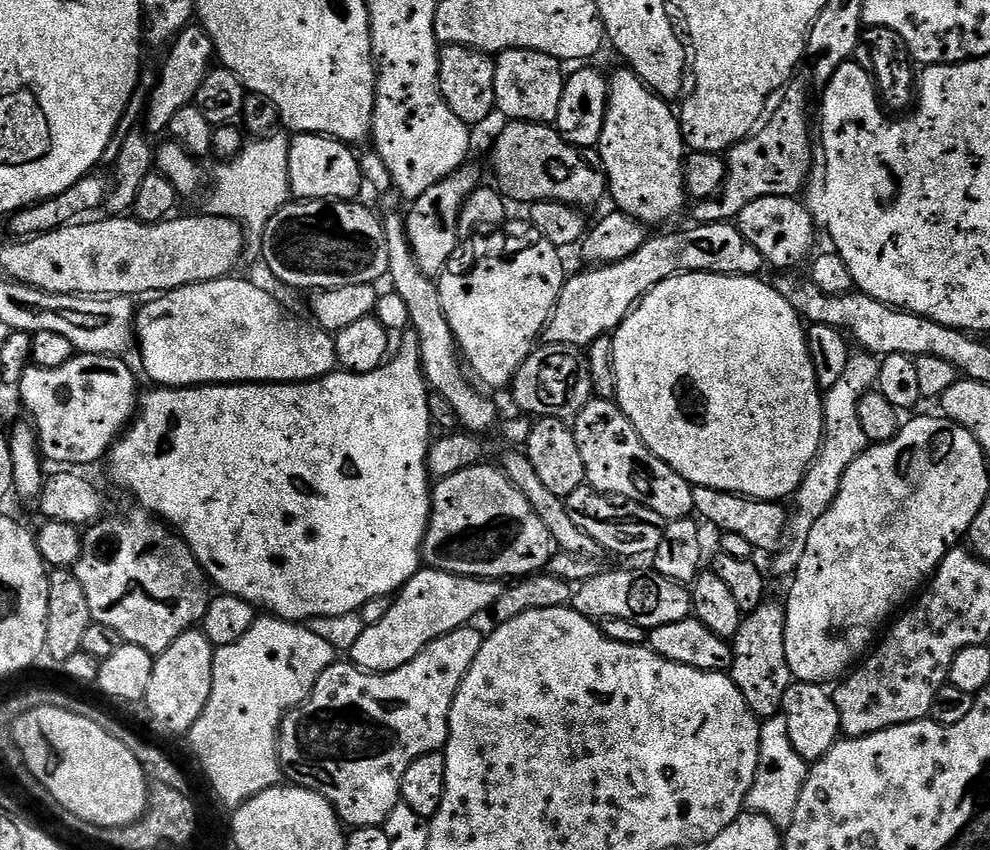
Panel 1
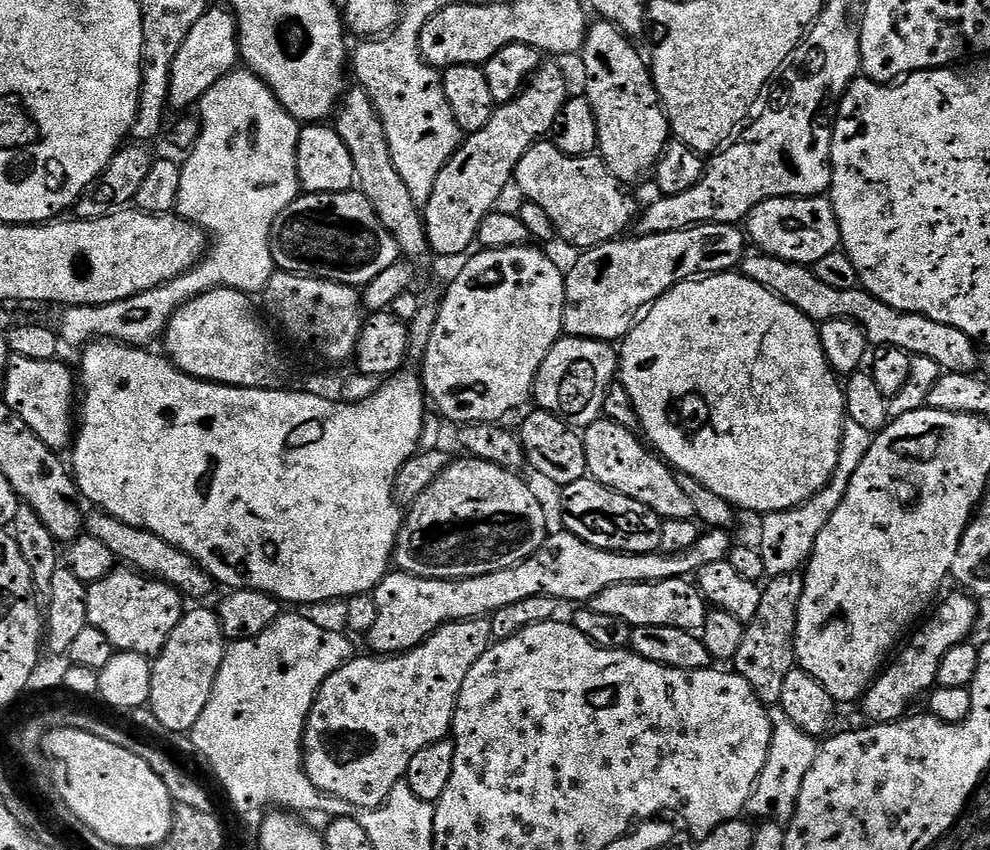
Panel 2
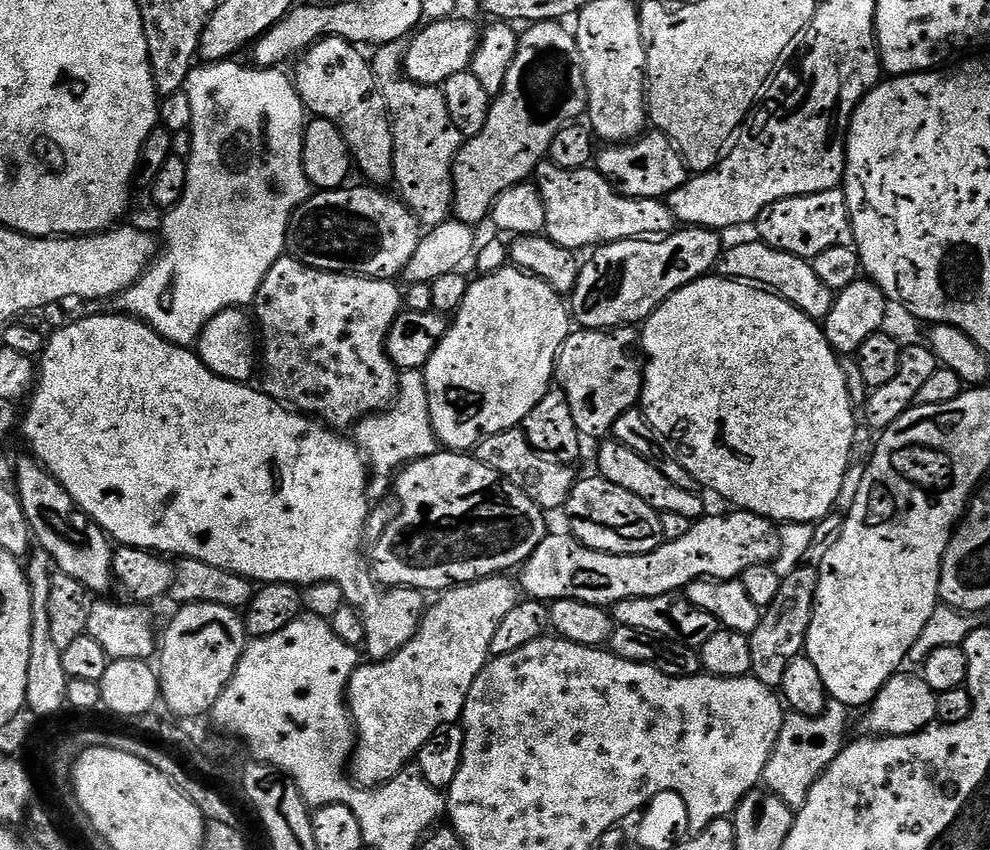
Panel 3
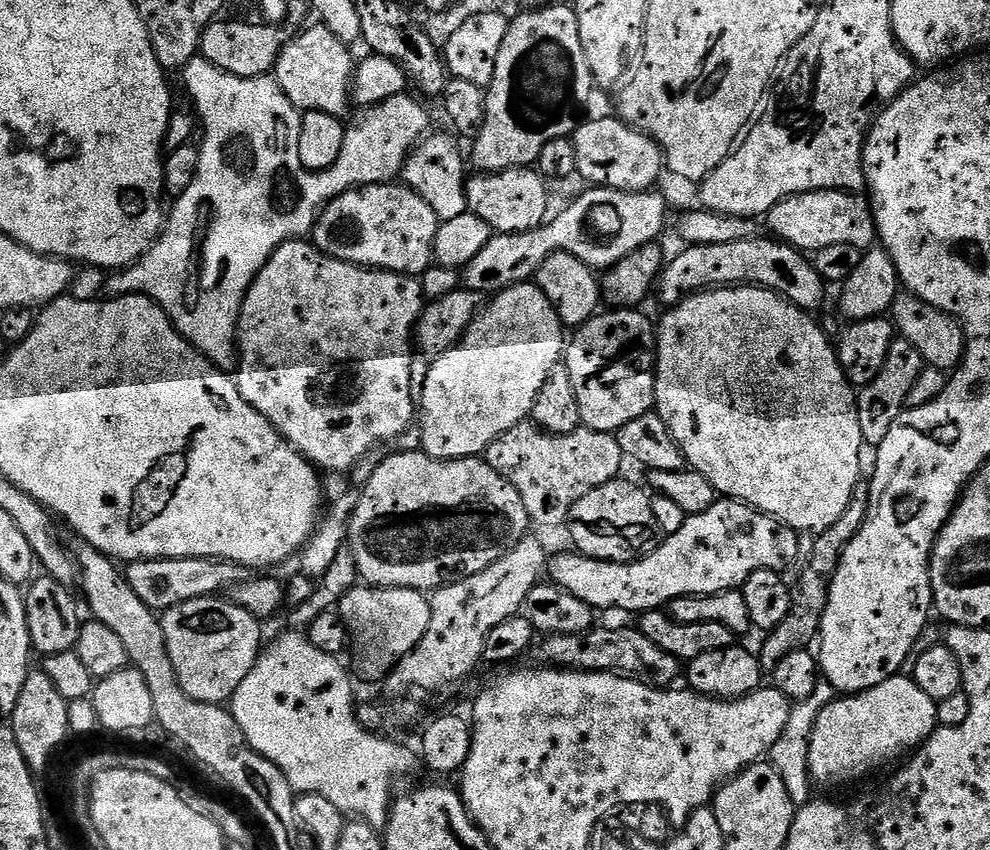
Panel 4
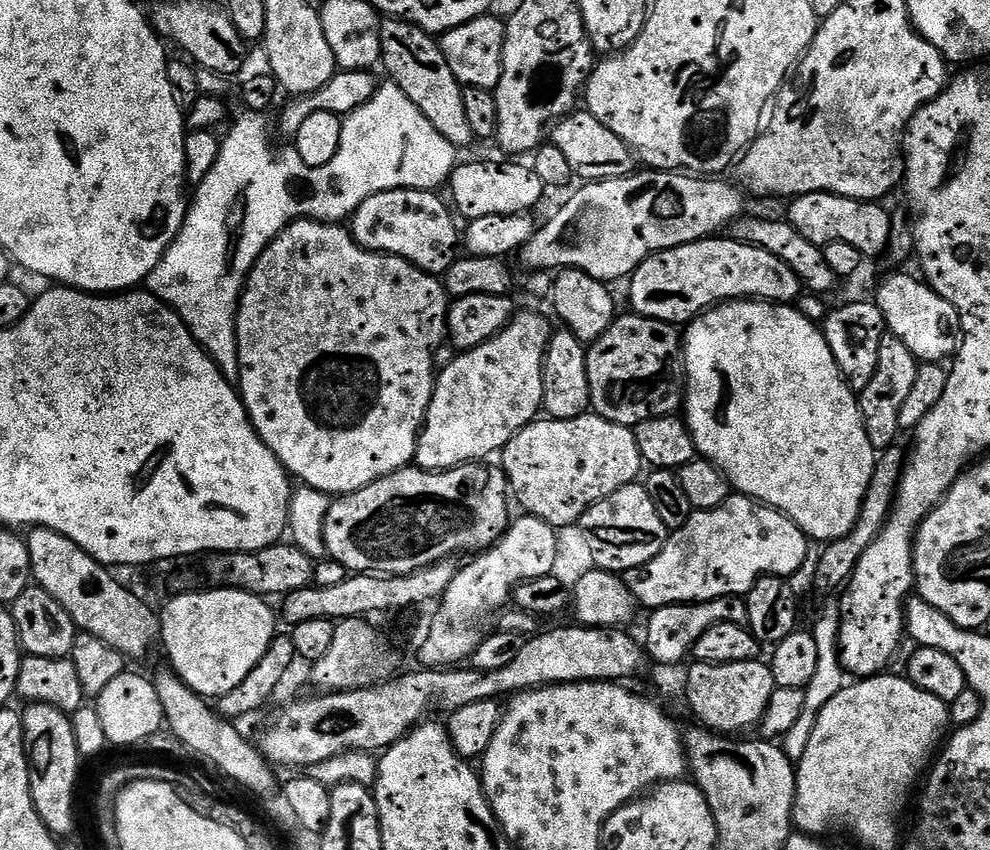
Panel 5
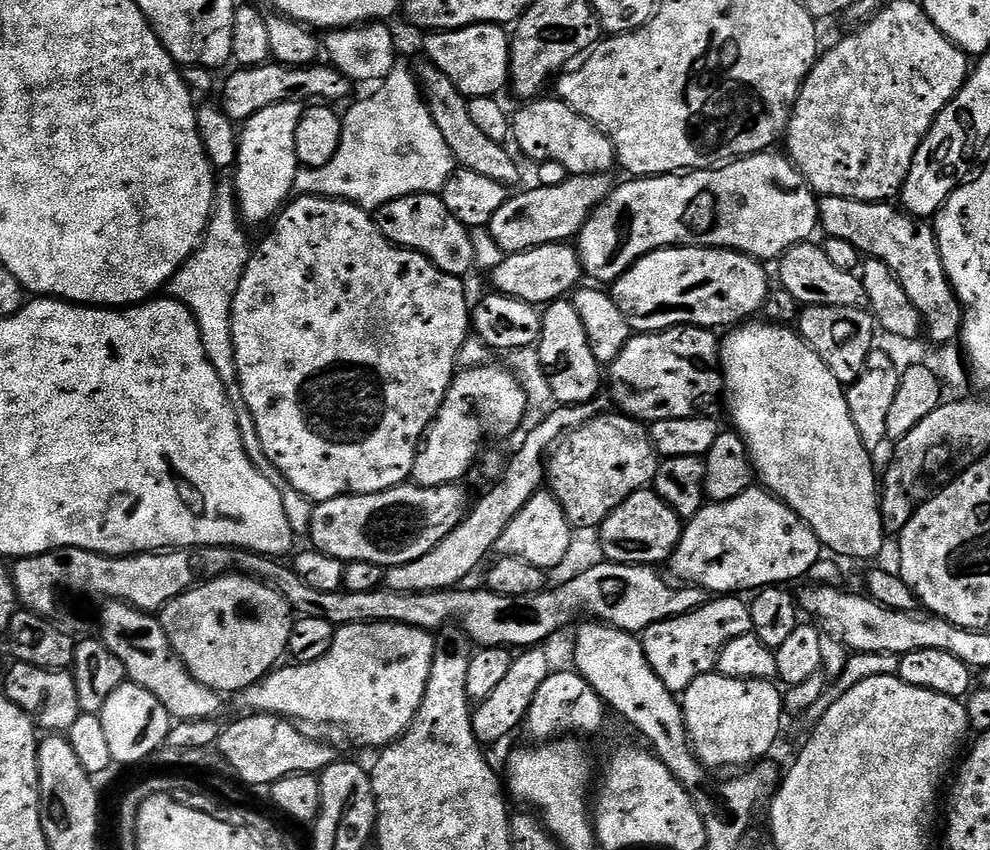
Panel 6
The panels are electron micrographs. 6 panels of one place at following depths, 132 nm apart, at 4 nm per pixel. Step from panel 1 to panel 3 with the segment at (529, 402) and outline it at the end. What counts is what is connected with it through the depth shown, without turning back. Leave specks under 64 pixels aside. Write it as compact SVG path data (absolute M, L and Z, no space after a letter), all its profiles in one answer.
M625 326L573 331L556 355L554 380L566 402L570 402L570 414L574 414L574 426L578 426L581 437L607 437L619 416L639 405L640 391L644 389L637 329Z

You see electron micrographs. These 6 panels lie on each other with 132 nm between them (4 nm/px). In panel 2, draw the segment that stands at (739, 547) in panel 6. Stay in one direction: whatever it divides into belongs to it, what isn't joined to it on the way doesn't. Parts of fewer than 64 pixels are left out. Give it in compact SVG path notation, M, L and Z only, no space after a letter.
M713 528L705 531L701 535L700 539L696 541L693 548L688 548L684 552L678 552L675 554L657 554L656 552L647 552L646 554L634 554L633 552L607 552L601 548L595 548L590 546L582 538L578 538L574 533L567 530L559 530L560 532L553 531L545 540L544 545L538 549L530 558L526 558L521 564L515 564L510 566L506 570L498 570L497 572L491 572L490 574L482 574L481 576L471 576L470 578L462 578L461 580L439 580L438 578L422 578L421 576L415 576L409 572L402 572L399 570L389 571L387 576L382 578L382 582L374 589L374 597L377 604L377 617L375 619L374 626L370 627L367 632L366 641L373 653L377 656L400 656L404 652L414 650L418 645L422 643L426 638L430 638L440 628L444 628L448 624L456 624L460 620L479 620L481 618L491 617L493 612L502 610L502 606L510 606L513 602L522 602L526 598L534 598L535 596L553 596L558 601L567 602L567 600L584 600L580 602L590 602L598 594L602 594L602 590L606 590L610 586L618 586L619 584L625 584L626 582L658 582L659 580L679 580L681 578L691 577L693 574L699 573L702 566L710 566L710 562L722 562L728 559L728 552L732 549L734 543L733 537L728 537L729 533L722 528Z

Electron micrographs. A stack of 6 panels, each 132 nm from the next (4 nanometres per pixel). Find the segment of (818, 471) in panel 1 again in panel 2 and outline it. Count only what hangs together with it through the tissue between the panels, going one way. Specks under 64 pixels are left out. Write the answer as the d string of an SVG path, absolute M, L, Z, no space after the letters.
M848 420L843 428L838 466L835 467L834 474L827 486L812 496L804 505L791 508L790 511L770 512L763 515L758 547L760 553L763 554L767 577L797 572L807 563L812 555L813 544L817 541L818 534L841 505L842 498L848 492L849 480L862 462L862 458L870 450L873 439L873 433L862 430L862 426L858 426L858 422Z

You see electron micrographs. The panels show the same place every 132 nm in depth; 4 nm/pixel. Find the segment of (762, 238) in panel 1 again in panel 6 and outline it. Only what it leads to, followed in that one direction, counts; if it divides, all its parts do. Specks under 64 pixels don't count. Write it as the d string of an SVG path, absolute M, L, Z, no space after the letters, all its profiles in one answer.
M820 196L818 203L818 224L822 232L824 228L823 235L842 238L842 242L850 242L850 246L854 246L865 257L886 262L894 278L898 278L902 290L906 290L906 298L914 302L926 336L928 332L934 343L951 345L960 334L962 309L960 299L956 297L942 266L933 225L908 215L892 202L862 202L837 196Z

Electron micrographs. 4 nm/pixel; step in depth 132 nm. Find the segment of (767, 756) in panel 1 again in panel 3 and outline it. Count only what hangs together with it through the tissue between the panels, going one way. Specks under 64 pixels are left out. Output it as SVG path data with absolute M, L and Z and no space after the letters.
M829 699L822 714L807 716L789 711L782 722L782 730L778 734L778 742L770 754L770 762L766 762L763 787L773 792L786 806L793 810L800 809L810 798L810 786L818 782L818 778L838 758L844 749L846 737L844 731L848 728L850 709L845 704L834 699Z

